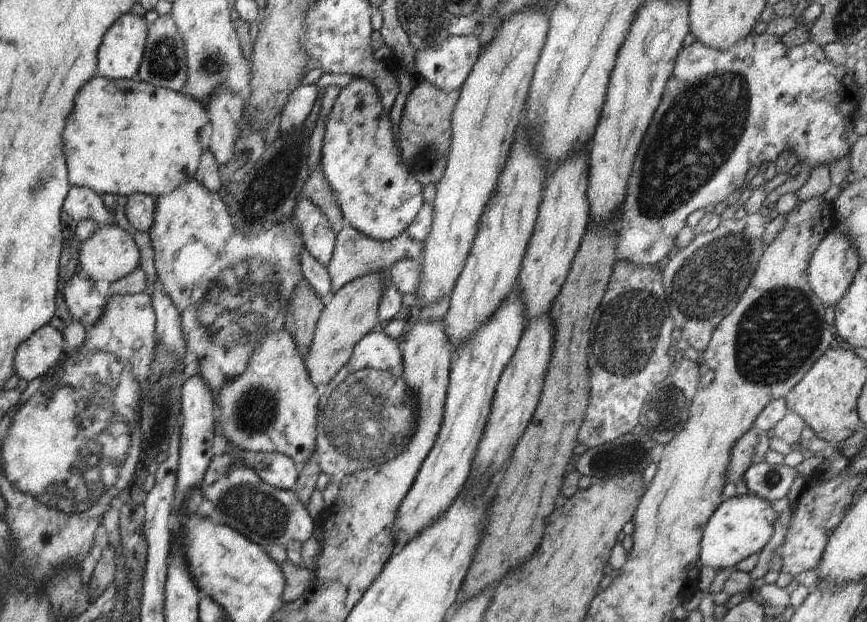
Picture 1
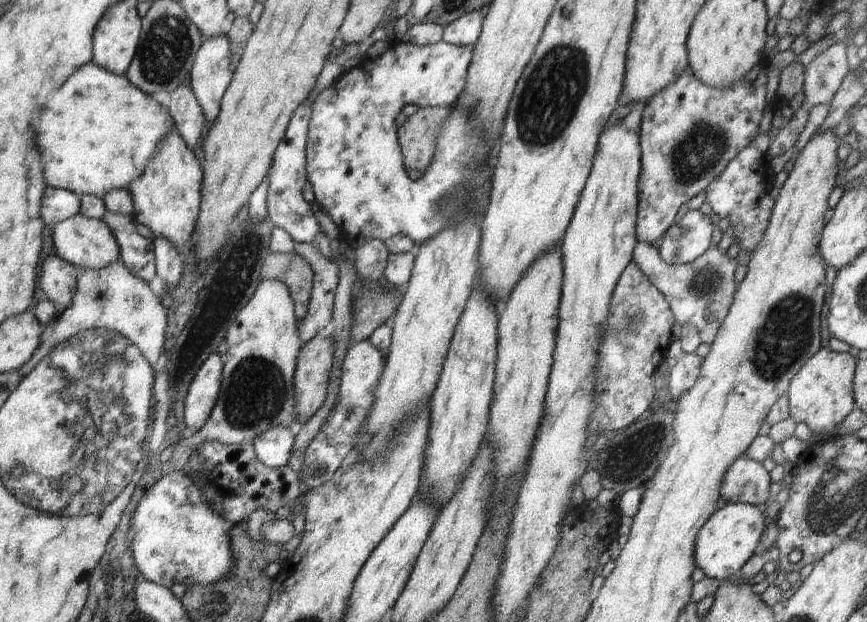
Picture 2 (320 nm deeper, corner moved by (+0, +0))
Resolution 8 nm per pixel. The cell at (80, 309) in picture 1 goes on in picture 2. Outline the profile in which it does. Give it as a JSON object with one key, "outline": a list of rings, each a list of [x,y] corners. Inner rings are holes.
{"outline":[[[58,255],[51,256],[42,264],[42,276],[40,288],[45,292],[45,297],[51,300],[58,308],[59,312],[63,311],[72,300],[72,295],[75,290],[76,275],[78,268]]]}

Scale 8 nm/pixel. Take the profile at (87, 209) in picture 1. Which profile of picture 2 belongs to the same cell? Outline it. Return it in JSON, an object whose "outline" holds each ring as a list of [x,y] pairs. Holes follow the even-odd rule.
{"outline":[[[46,186],[45,194],[40,203],[40,216],[45,225],[55,225],[80,212],[81,200],[79,195],[68,189]]]}

